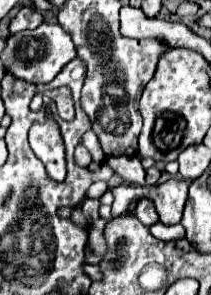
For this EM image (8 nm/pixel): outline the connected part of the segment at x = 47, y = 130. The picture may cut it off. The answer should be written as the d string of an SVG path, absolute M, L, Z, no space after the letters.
M48 119L46 123L34 123L29 130L28 141L36 157L44 163L50 179L62 181L66 177L66 161L62 137L54 119Z

